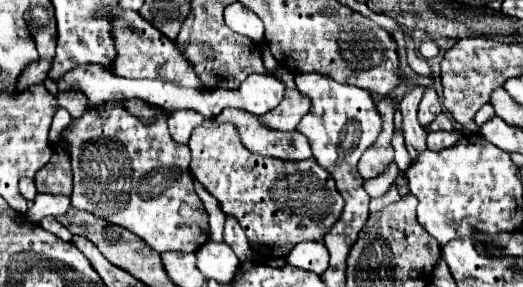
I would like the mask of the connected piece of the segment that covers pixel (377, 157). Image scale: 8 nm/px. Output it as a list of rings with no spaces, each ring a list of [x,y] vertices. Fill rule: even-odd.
[[[383,97],[377,101],[377,109],[383,115],[383,131],[369,147],[361,159],[359,159],[359,173],[363,179],[373,179],[381,175],[393,161],[393,147],[391,147],[391,137],[393,137],[393,113],[395,113],[395,101],[391,97]]]

